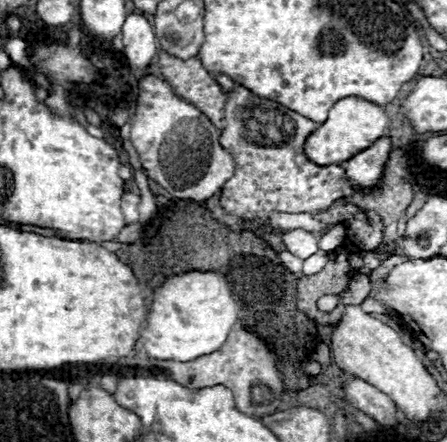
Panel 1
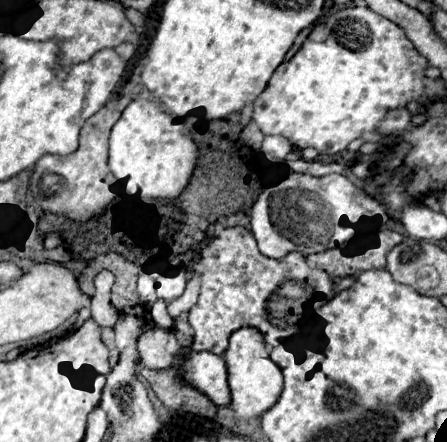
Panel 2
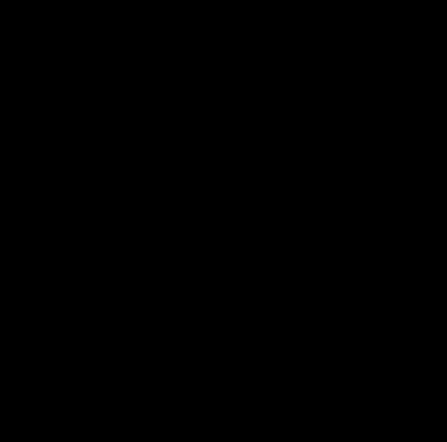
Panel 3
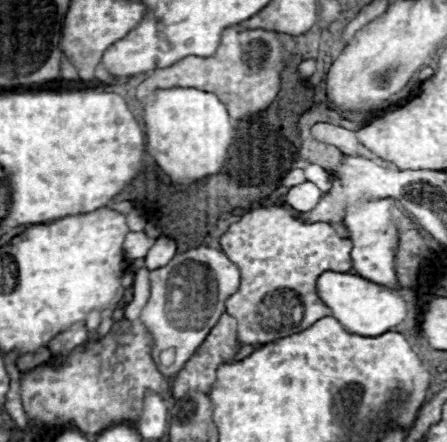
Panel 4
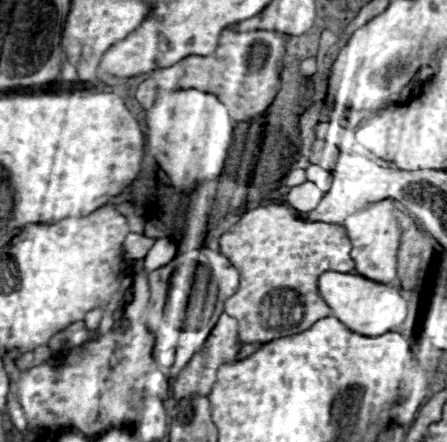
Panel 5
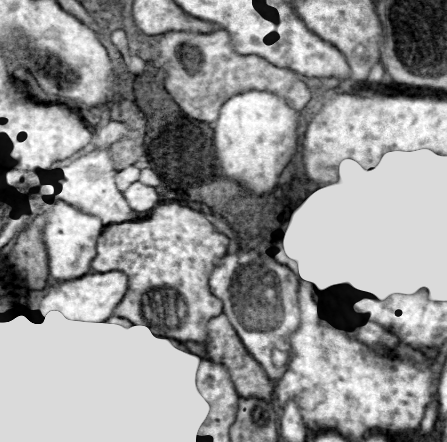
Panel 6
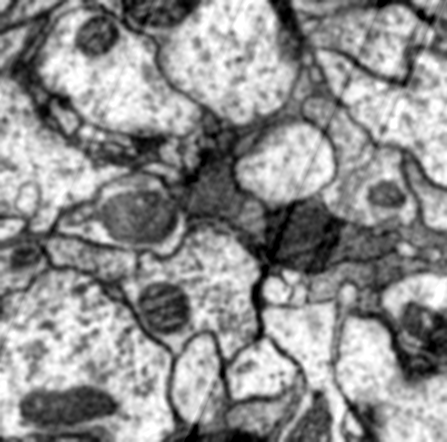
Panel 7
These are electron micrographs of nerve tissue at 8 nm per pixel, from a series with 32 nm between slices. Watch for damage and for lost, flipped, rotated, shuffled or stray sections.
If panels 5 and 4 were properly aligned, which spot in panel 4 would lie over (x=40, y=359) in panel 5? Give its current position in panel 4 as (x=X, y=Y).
(x=40, y=359)

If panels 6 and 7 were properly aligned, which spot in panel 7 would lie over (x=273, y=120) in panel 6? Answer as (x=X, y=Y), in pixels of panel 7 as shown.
(x=300, y=138)

